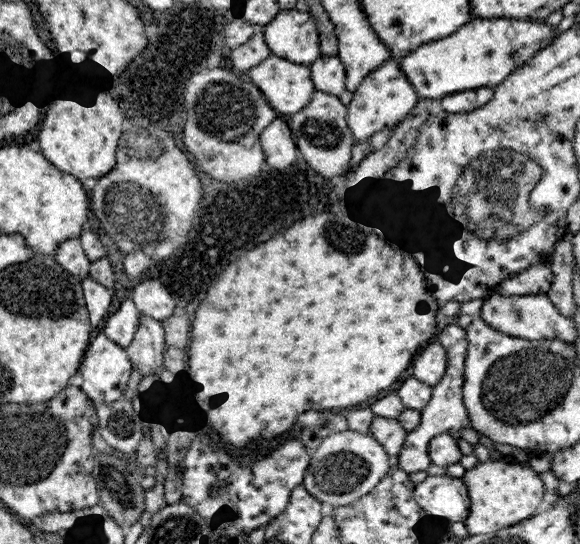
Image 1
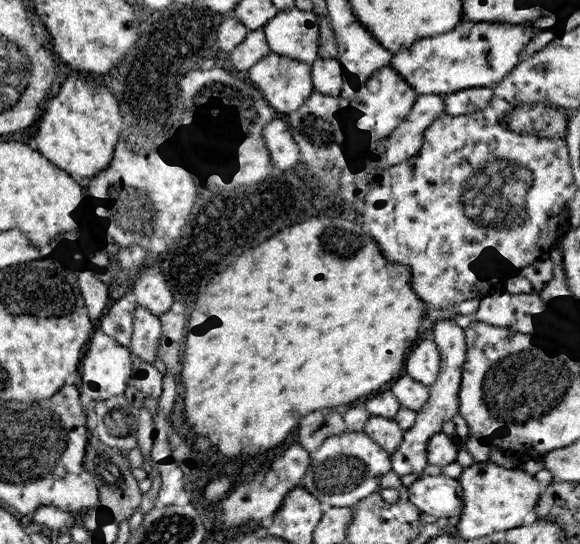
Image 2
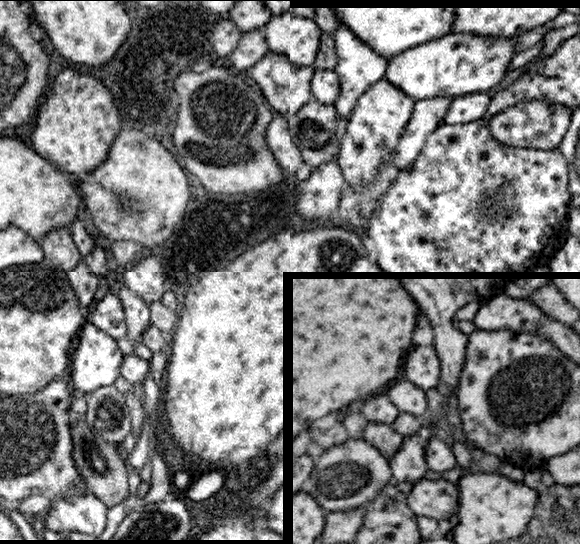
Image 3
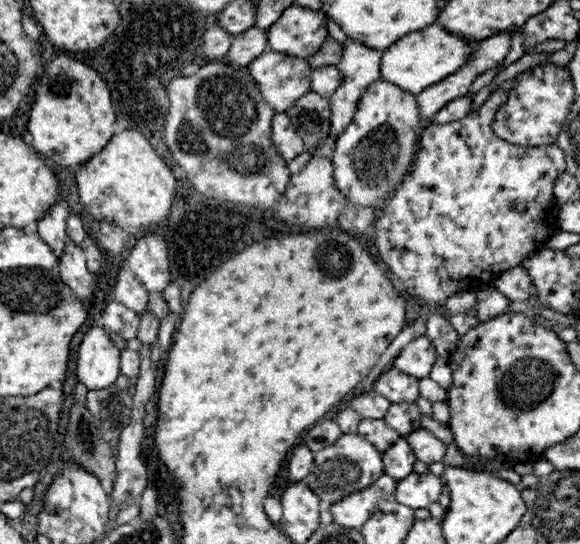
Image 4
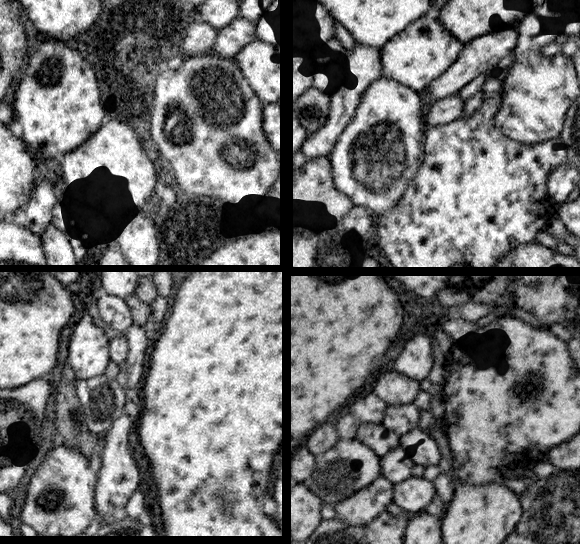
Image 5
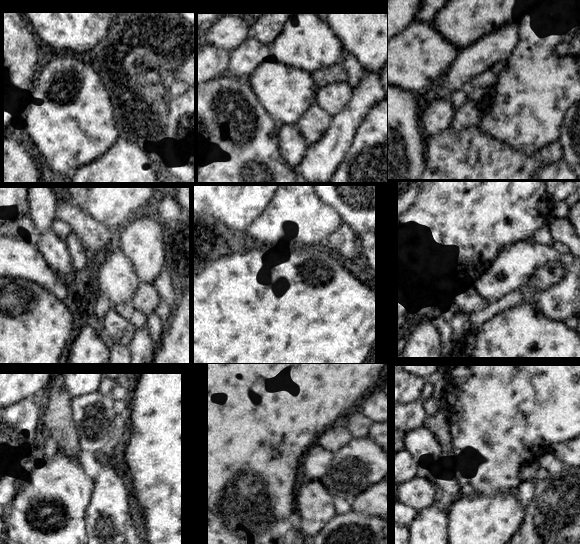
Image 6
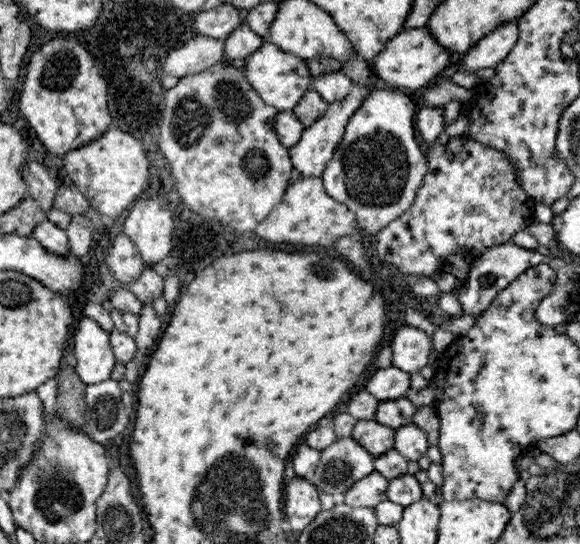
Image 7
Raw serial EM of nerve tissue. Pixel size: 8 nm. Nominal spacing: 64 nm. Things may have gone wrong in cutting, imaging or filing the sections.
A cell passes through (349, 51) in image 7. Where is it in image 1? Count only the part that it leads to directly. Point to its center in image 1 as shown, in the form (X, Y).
(294, 36)

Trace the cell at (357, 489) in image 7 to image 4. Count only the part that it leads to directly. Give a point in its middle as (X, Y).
(352, 512)

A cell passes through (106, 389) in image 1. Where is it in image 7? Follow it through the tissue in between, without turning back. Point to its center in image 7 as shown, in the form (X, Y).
(95, 357)

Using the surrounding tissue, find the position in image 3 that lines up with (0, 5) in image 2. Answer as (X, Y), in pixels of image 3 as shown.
(0, 6)

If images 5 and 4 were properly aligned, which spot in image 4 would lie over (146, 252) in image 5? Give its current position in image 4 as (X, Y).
(157, 260)

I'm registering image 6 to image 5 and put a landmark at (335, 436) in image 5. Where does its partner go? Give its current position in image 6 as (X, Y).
(348, 434)

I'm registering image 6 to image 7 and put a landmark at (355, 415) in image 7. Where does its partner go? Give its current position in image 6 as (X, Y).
(369, 416)

